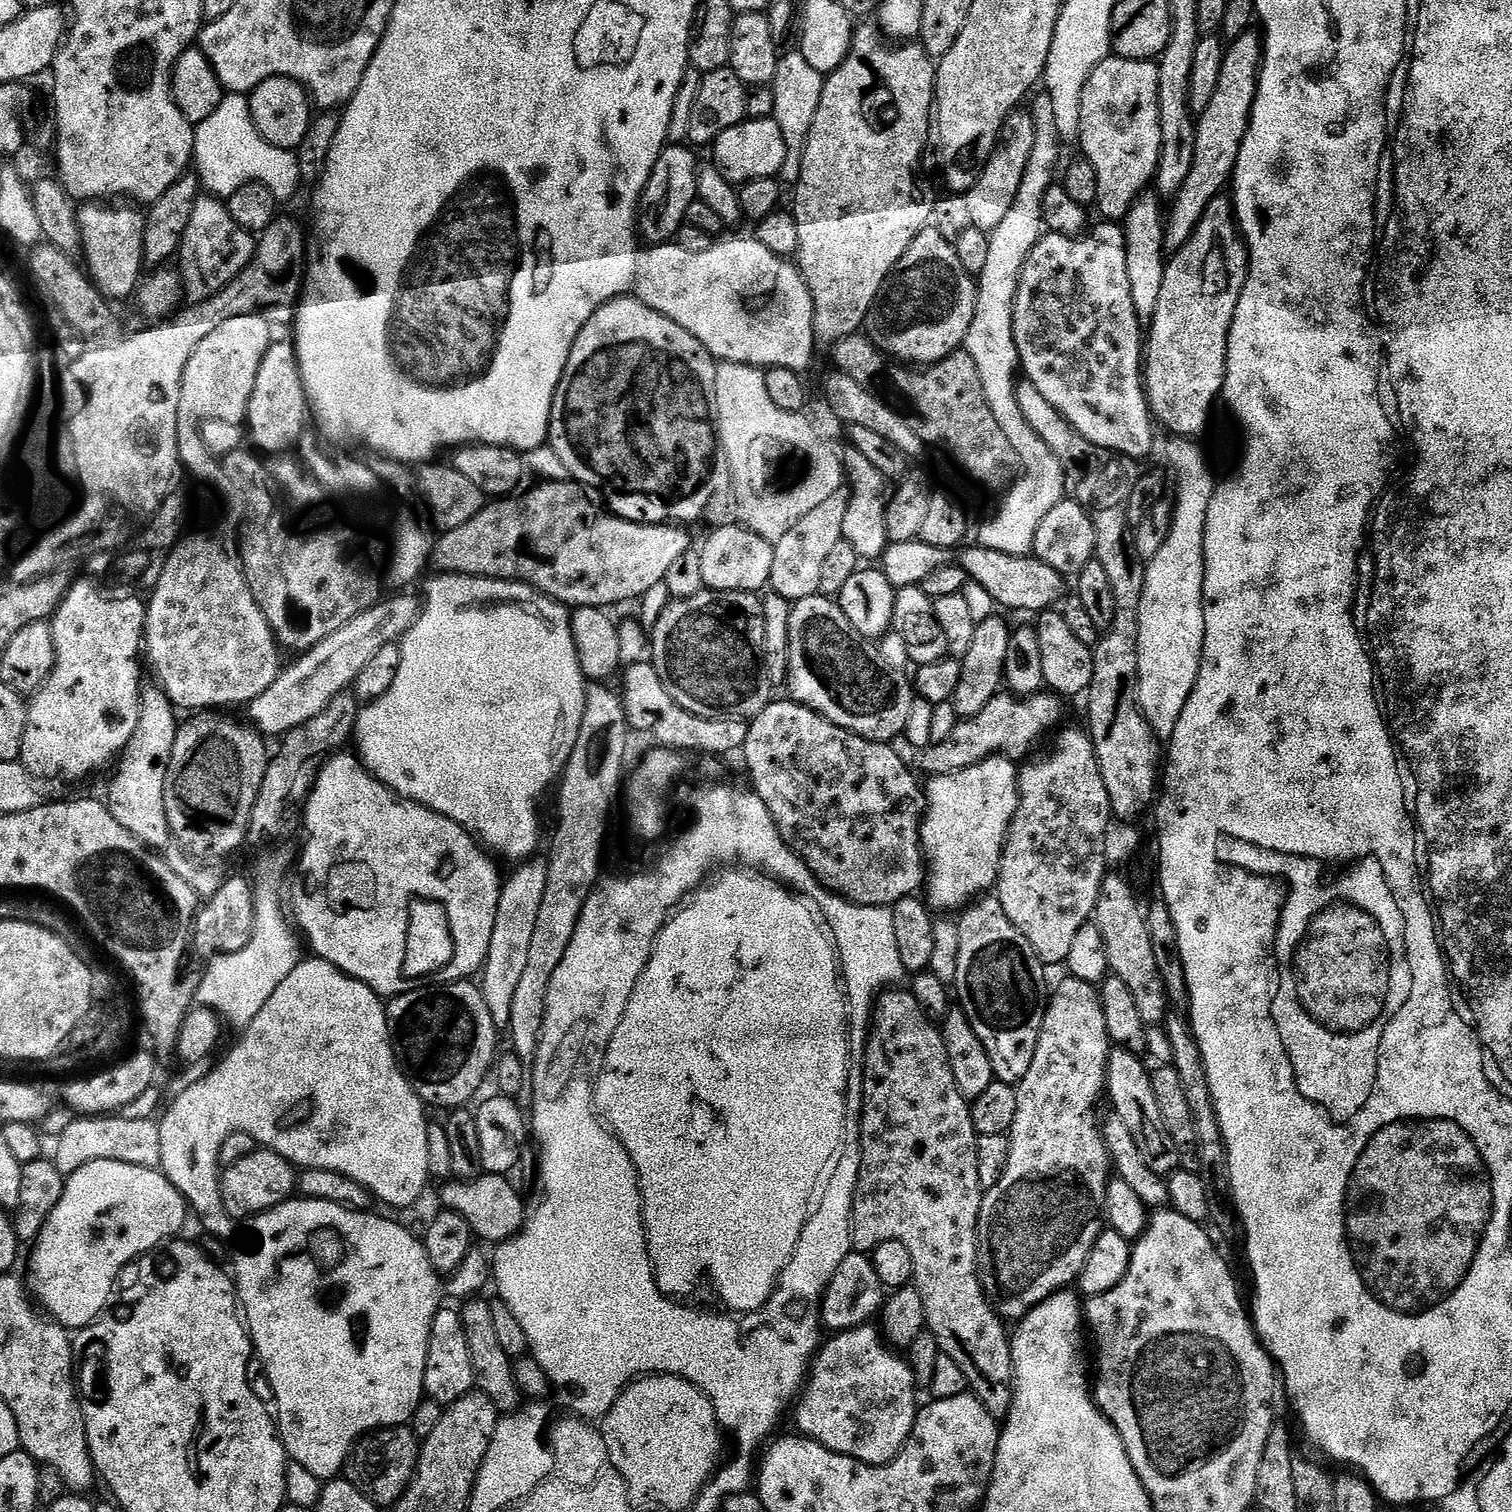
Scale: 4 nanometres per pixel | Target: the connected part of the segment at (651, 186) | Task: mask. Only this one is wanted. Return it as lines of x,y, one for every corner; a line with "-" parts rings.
688,146
665,147
650,174
648,185
644,187
644,193
640,195
638,232
645,241
649,240
649,245
667,245
685,227
690,206
698,198
698,163
696,164
696,156
691,150
693,151

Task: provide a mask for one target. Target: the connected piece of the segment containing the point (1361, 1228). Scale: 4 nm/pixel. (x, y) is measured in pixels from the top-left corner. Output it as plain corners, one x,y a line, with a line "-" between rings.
1396,1116
1396,1120
1380,1124
1380,1128
1376,1128
1376,1132
1372,1132
1372,1136
1364,1140
1364,1148
1356,1152
1356,1160
1352,1160
1352,1168
1348,1168
1348,1180
1344,1180
1344,1211
1344,1232
1348,1235
1346,1246
1350,1246
1348,1256
1352,1258
1354,1267
1362,1274
1362,1286
1364,1292
1368,1292
1368,1300
1372,1300
1372,1304
1381,1304
1385,1310
1392,1312
1392,1316
1402,1314
1404,1320
1420,1320
1420,1316
1436,1316
1436,1312
1448,1312
1448,1304
1452,1304
1452,1300
1456,1300
1456,1292
1460,1292
1460,1288
1468,1284
1468,1276
1472,1276
1472,1268
1476,1268
1476,1260
1480,1260
1480,1248
1484,1248
1484,1240
1488,1240
1488,1228
1508,1228
1508,1220
1504,1220
1504,1224
1496,1220
1496,1216
1500,1216
1500,1204
1496,1204
1496,1176
1492,1176
1492,1164
1488,1164
1488,1156
1484,1156
1480,1140
1476,1140
1476,1136
1472,1136
1472,1132
1468,1132
1468,1128
1460,1124
1460,1120
1452,1120
1452,1116

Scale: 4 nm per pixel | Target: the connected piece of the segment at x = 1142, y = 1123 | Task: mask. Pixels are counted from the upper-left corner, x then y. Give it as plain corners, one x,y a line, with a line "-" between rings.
1115,1047
1107,1062
1107,1099
1112,1102
1113,1113
1120,1117
1126,1125
1132,1139
1152,1172
1161,1177
1167,1177
1177,1171
1178,1146
1168,1133
1168,1129
1161,1118
1158,1100
1154,1097
1151,1071
1144,1064
1143,1059
1127,1049

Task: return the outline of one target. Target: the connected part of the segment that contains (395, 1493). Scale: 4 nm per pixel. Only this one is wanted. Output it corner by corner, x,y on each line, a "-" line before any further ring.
411,1427
382,1428
369,1432
367,1436
356,1441
342,1469
343,1475
370,1502
381,1509
391,1509
404,1496
405,1490
411,1484
416,1474
416,1464
420,1460
421,1441
416,1439

